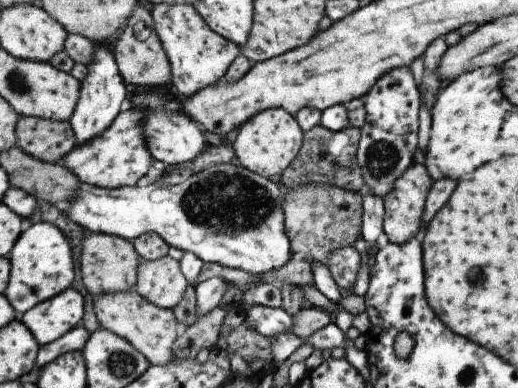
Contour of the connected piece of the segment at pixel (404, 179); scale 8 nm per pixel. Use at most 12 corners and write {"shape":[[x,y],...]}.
{"shape":[[415,161],[382,197],[382,231],[400,244],[420,237],[431,187]]}

